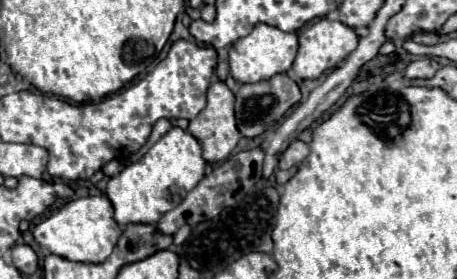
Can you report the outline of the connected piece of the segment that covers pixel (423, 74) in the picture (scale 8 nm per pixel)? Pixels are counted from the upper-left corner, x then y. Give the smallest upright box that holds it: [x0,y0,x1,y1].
[404,58,440,78]

